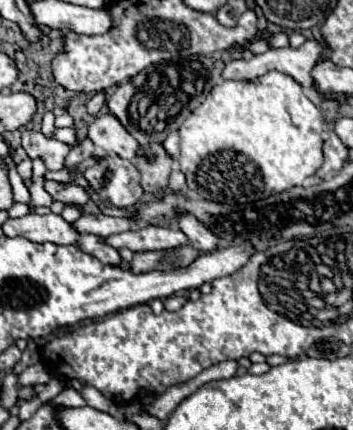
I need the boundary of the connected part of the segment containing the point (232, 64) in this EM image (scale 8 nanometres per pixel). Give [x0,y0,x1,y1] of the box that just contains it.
[223,41,325,89]

